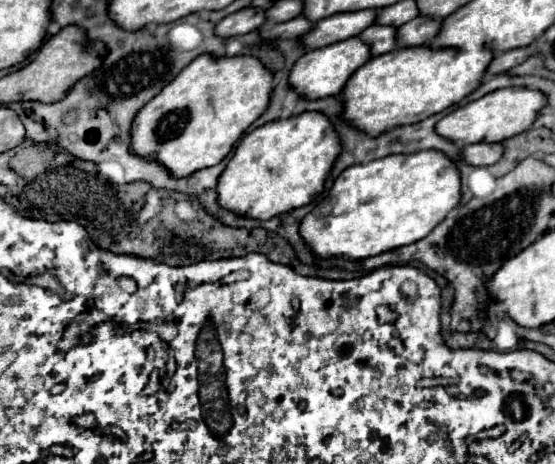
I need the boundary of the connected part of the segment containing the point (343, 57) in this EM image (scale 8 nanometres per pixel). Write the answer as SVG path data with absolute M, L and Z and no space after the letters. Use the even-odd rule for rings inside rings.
M352 37L352 39L346 39L346 41L338 41L338 43L332 43L328 47L322 47L322 49L312 49L312 51L306 51L296 63L294 67L290 69L290 77L288 77L288 83L290 83L290 89L294 89L294 93L298 93L302 99L322 99L322 97L330 97L330 95L338 95L344 87L344 83L348 81L348 77L360 67L364 65L366 61L370 59L368 55L368 47Z

